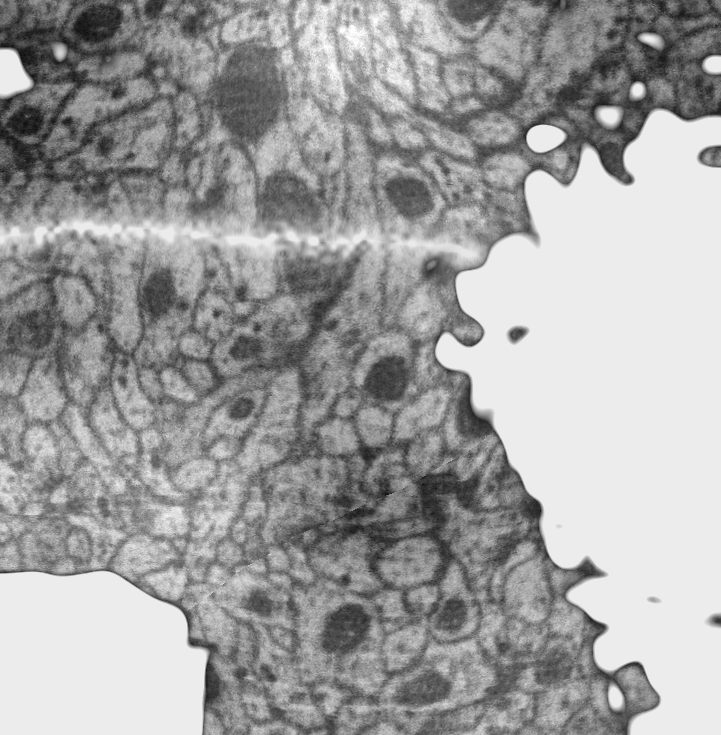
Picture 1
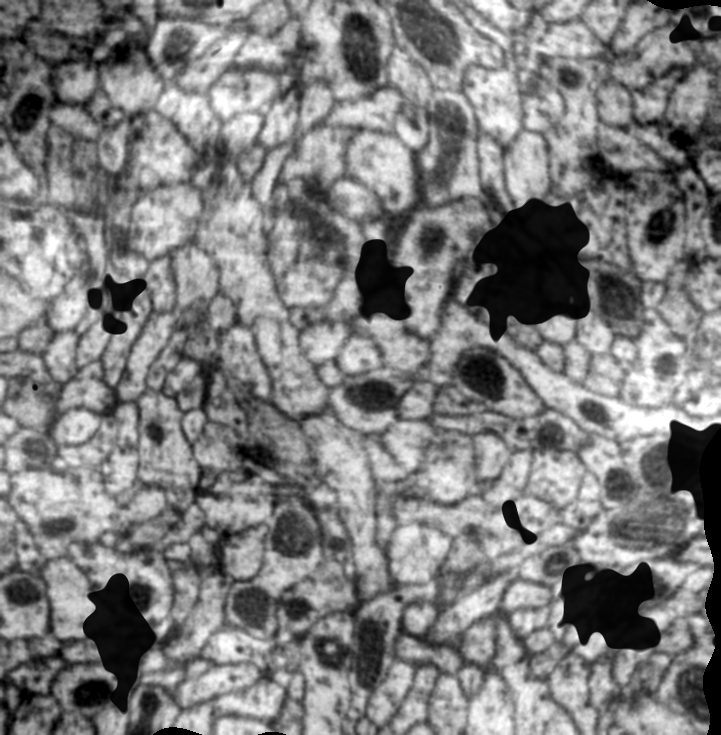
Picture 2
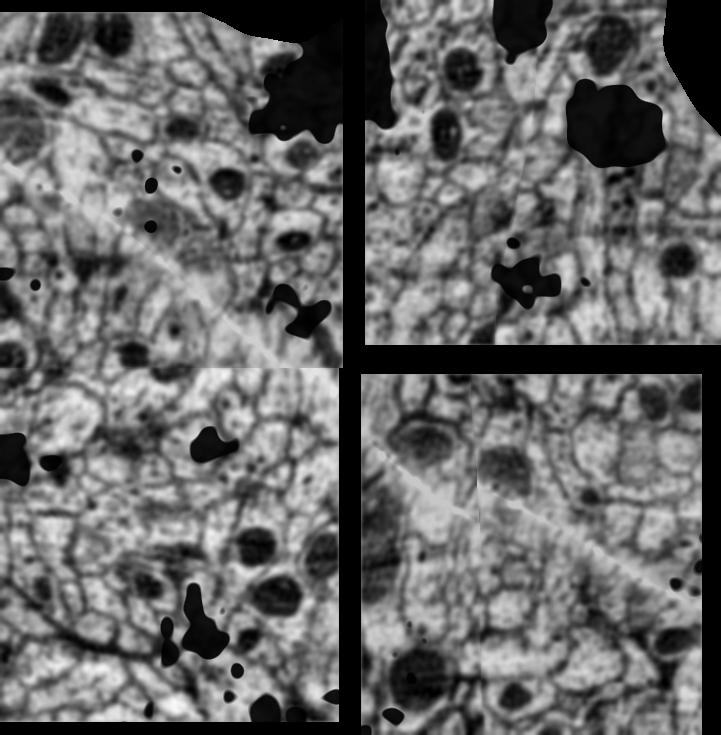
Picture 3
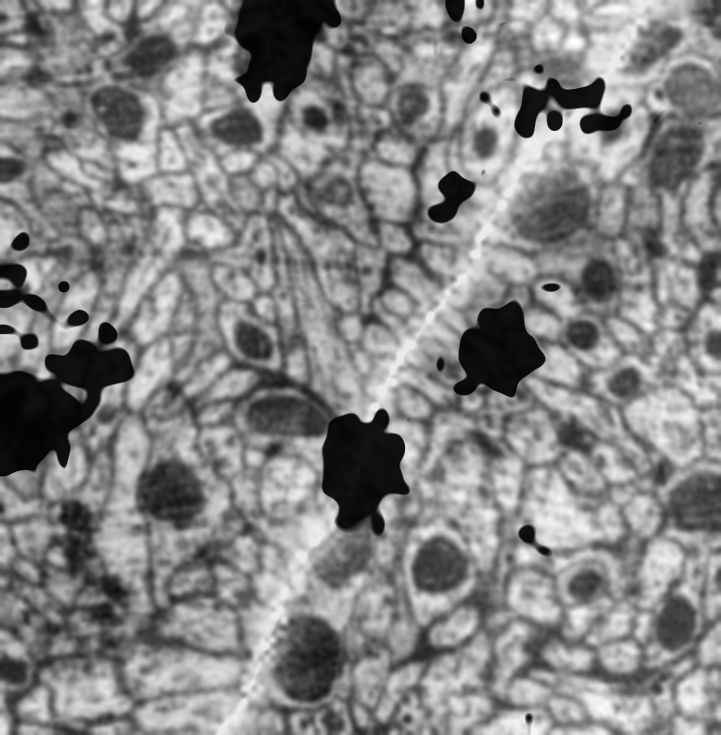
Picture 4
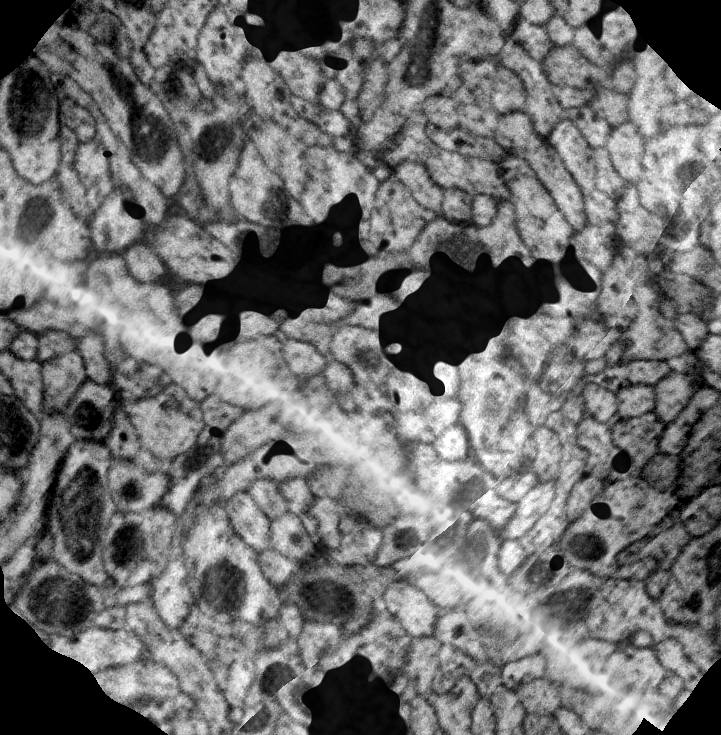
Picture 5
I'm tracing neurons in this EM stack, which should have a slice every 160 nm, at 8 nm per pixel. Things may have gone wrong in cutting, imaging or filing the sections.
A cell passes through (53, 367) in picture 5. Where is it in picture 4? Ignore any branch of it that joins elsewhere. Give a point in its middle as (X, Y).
(528, 593)

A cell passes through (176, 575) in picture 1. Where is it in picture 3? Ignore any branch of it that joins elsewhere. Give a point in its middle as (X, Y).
(561, 93)

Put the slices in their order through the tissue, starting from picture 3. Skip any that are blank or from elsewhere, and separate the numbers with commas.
3, 4, 1, 2, 5

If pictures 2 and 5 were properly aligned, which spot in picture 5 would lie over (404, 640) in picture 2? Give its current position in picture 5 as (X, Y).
(127, 235)

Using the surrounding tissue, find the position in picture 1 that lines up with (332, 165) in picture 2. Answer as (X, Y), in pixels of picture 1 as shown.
(340, 550)

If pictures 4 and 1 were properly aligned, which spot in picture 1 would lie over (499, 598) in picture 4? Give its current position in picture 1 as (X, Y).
(457, 164)

